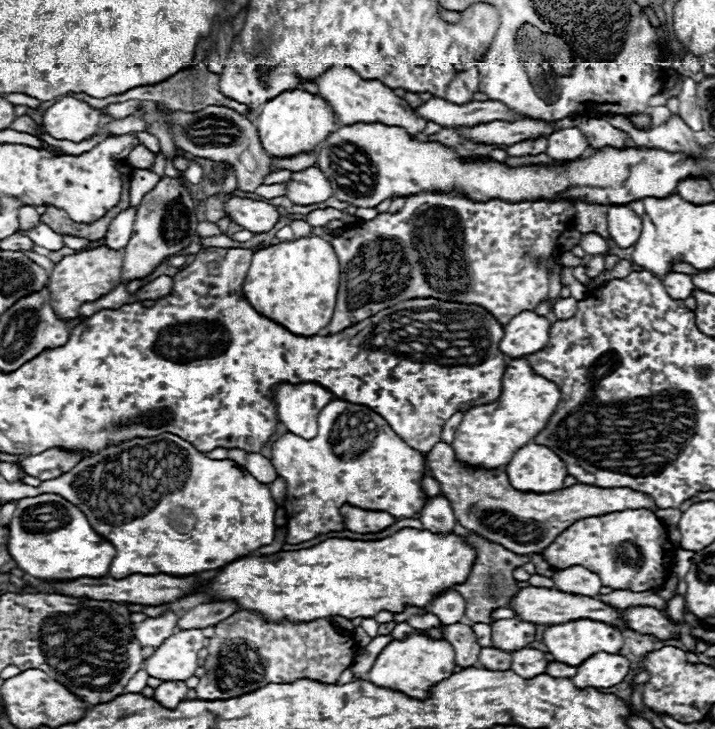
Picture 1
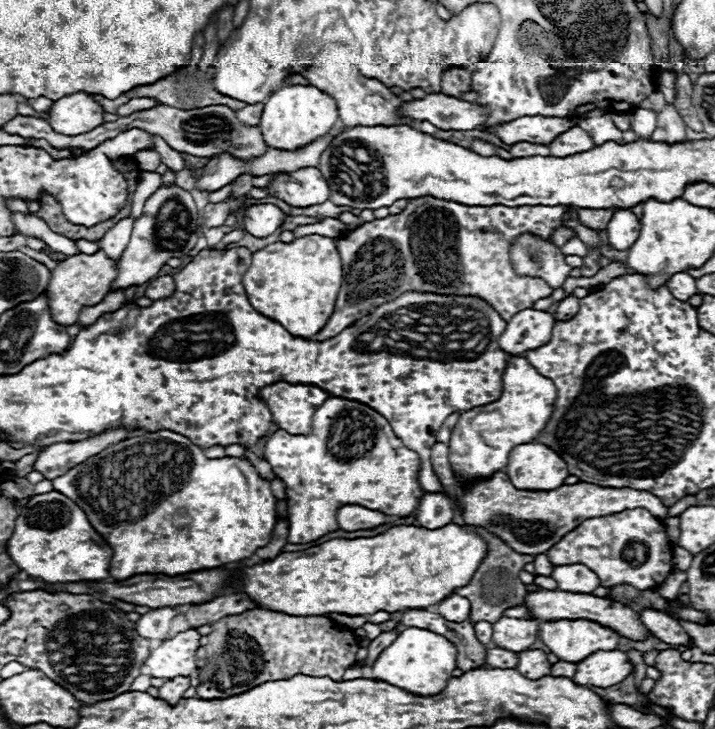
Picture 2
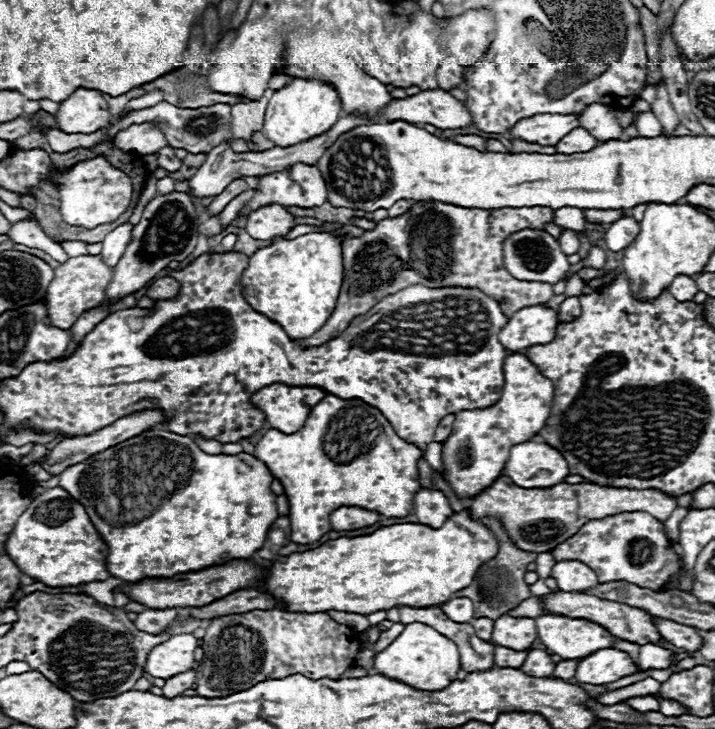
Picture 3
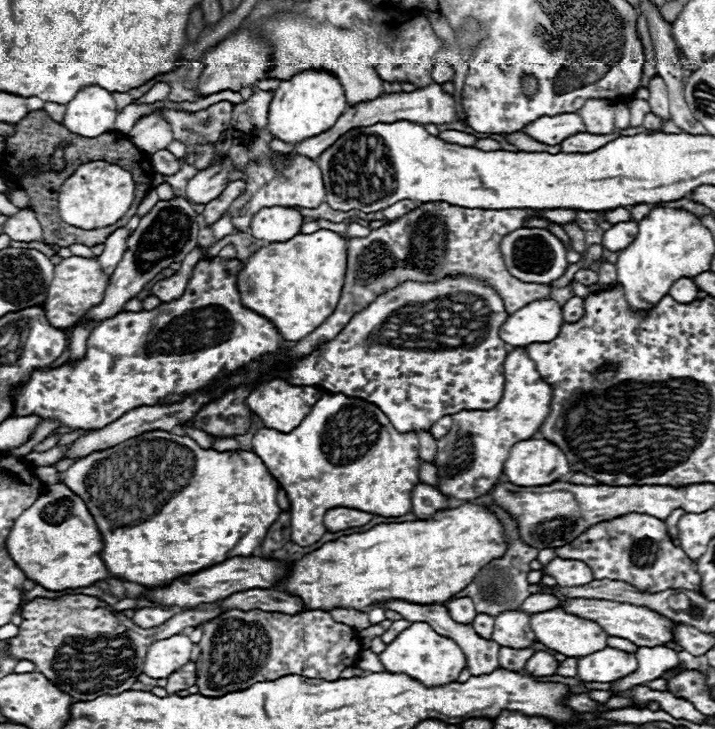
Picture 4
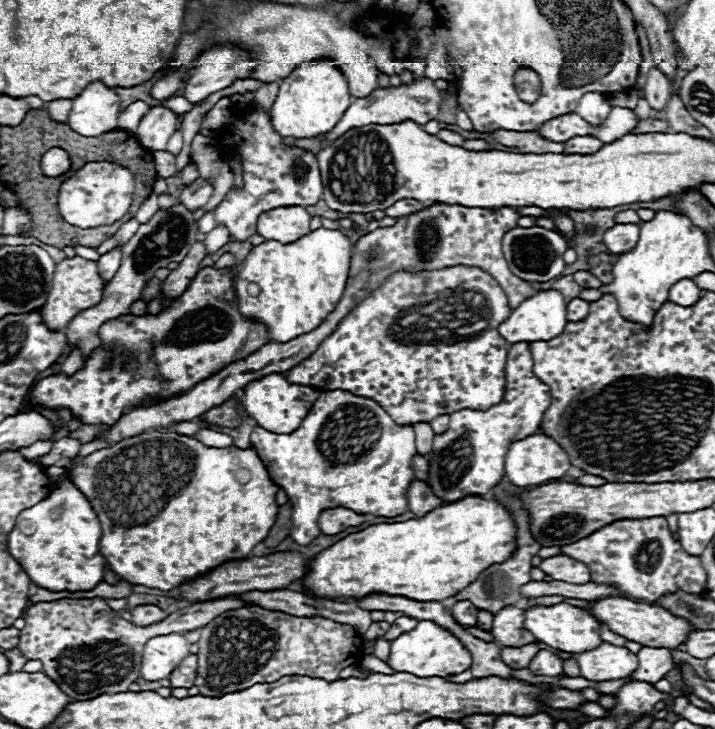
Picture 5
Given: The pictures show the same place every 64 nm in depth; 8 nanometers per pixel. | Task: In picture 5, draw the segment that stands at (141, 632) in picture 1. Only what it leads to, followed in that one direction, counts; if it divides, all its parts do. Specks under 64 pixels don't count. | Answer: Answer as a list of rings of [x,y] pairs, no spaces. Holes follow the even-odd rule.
[[[140,604],[130,610],[132,614],[132,624],[154,624],[154,620],[164,620],[168,612],[154,604]]]

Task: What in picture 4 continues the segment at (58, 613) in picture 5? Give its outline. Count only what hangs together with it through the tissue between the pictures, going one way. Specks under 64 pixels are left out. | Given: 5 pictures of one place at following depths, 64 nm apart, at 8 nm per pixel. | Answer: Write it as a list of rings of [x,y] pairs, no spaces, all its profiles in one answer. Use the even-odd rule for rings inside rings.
[[[66,594],[56,600],[30,600],[20,608],[22,624],[18,626],[18,636],[8,642],[12,656],[16,656],[18,660],[34,662],[38,672],[42,672],[62,692],[70,694],[76,702],[94,700],[104,694],[114,696],[130,690],[142,674],[142,660],[146,656],[146,648],[154,640],[180,634],[188,626],[196,628],[222,614],[222,608],[218,606],[206,610],[182,610],[164,624],[146,630],[136,626],[122,612],[100,606],[94,608],[94,604],[106,602],[84,594]]]

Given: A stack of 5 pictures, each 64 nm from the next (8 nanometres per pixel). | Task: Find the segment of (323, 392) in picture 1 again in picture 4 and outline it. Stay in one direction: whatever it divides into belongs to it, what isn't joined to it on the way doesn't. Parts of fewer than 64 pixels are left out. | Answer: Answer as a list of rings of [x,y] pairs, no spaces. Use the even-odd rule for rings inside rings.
[[[270,378],[258,386],[254,386],[246,398],[246,406],[262,420],[266,428],[274,428],[278,432],[292,432],[298,428],[298,424],[308,416],[310,408],[318,402],[318,396],[322,396],[320,388],[314,386],[292,386],[282,378]]]

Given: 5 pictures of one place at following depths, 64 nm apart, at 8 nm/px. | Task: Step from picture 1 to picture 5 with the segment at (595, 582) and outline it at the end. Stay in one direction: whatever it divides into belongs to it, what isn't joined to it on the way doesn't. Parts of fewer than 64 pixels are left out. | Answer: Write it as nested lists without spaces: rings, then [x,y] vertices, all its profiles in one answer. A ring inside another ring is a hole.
[[[564,554],[542,560],[540,568],[548,576],[552,576],[552,580],[560,580],[560,582],[568,582],[568,584],[586,584],[586,582],[590,582],[590,570],[586,568],[586,564],[582,564],[574,558],[568,558]]]

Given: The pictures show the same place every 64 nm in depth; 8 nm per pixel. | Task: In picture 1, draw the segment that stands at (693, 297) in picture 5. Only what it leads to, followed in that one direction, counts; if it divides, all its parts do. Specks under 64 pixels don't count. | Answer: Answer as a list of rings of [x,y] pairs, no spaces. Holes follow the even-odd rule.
[[[670,272],[666,278],[664,278],[664,288],[666,292],[676,298],[676,300],[686,300],[688,296],[692,296],[694,292],[694,284],[692,284],[692,278],[688,274],[680,274],[680,272]]]

